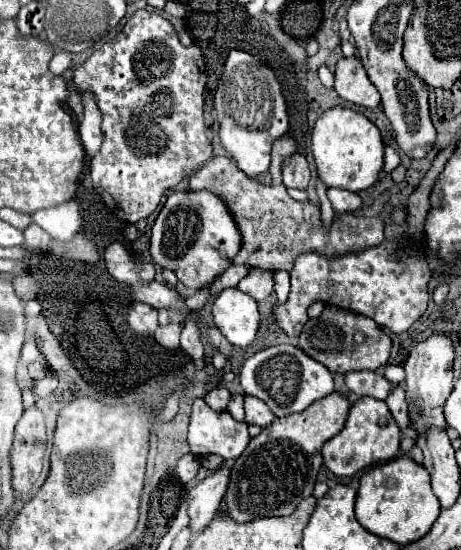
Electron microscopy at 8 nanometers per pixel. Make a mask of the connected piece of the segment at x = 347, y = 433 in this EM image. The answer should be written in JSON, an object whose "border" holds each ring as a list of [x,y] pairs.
{"border":[[[361,397],[357,403],[351,405],[343,431],[339,431],[333,439],[329,439],[323,445],[323,459],[327,469],[333,471],[335,475],[351,477],[363,469],[395,459],[399,455],[399,443],[401,443],[401,431],[391,411],[387,409],[385,401],[373,397]]]}

